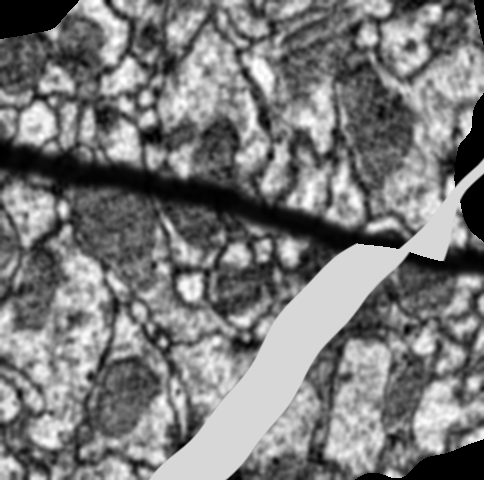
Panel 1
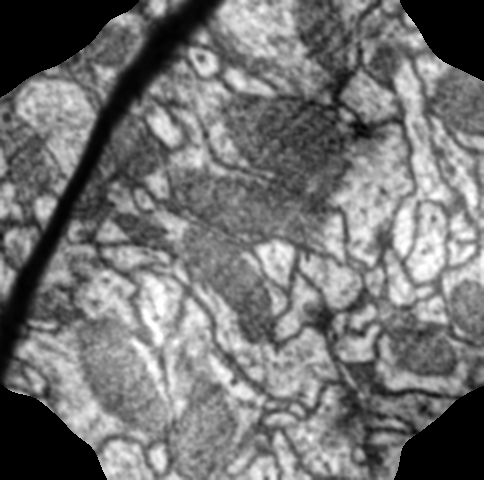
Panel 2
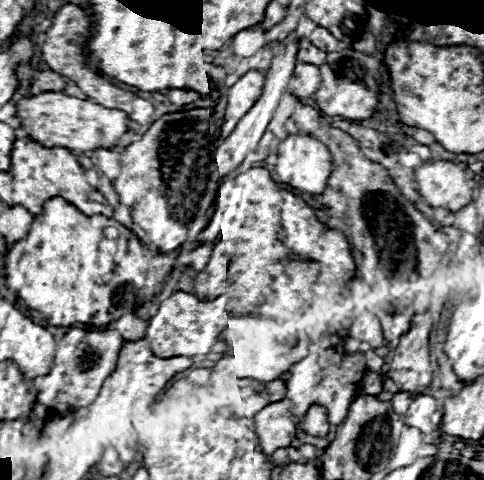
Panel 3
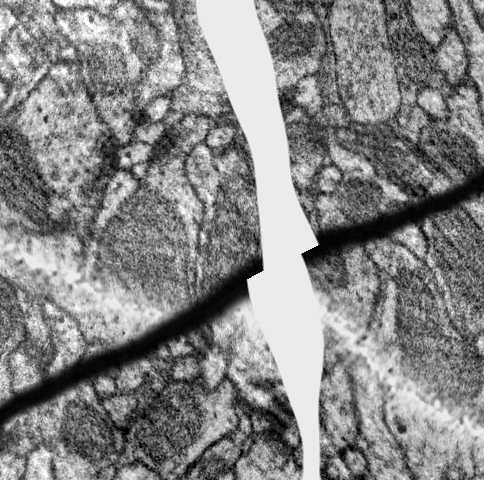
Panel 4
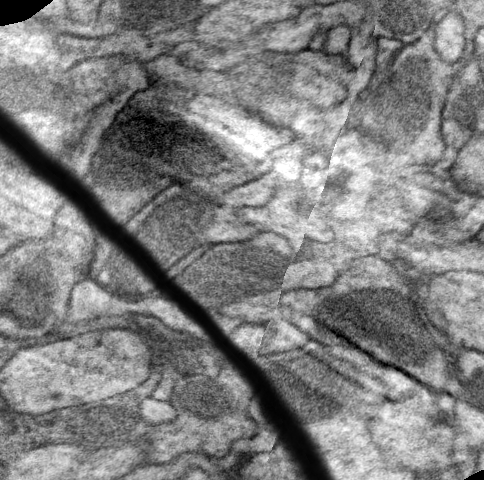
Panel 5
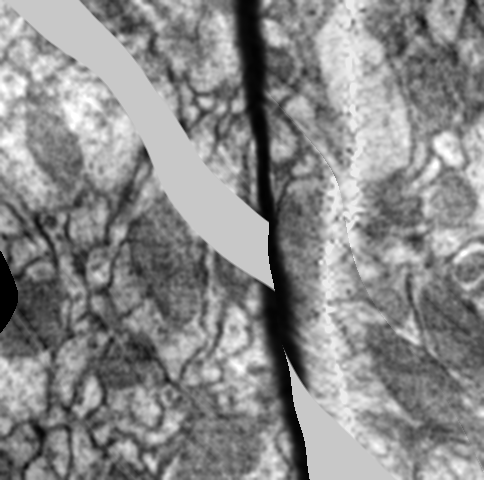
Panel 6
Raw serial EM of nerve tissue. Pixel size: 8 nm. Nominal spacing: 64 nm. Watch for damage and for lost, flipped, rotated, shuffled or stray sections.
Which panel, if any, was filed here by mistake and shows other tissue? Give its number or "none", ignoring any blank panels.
3

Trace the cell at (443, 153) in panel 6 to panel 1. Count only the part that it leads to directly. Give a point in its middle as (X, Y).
(425, 344)

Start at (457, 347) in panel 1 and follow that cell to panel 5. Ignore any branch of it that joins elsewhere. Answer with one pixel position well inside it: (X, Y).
(107, 464)

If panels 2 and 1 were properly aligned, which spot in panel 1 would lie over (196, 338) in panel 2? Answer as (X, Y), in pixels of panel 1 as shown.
(296, 157)

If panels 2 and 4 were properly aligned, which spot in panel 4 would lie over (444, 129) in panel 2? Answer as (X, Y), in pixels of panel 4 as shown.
(21, 320)

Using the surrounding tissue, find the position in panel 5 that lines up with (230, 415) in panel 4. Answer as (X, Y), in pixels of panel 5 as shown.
(422, 157)

